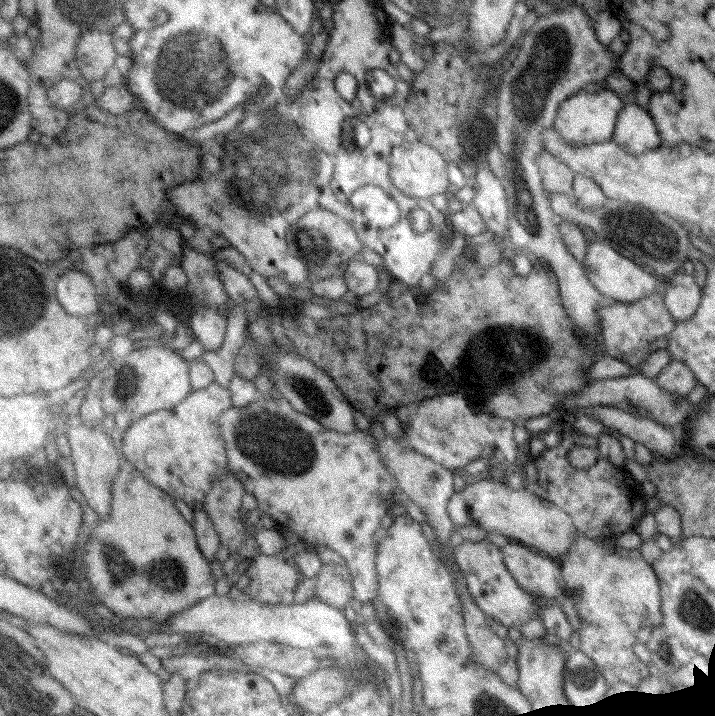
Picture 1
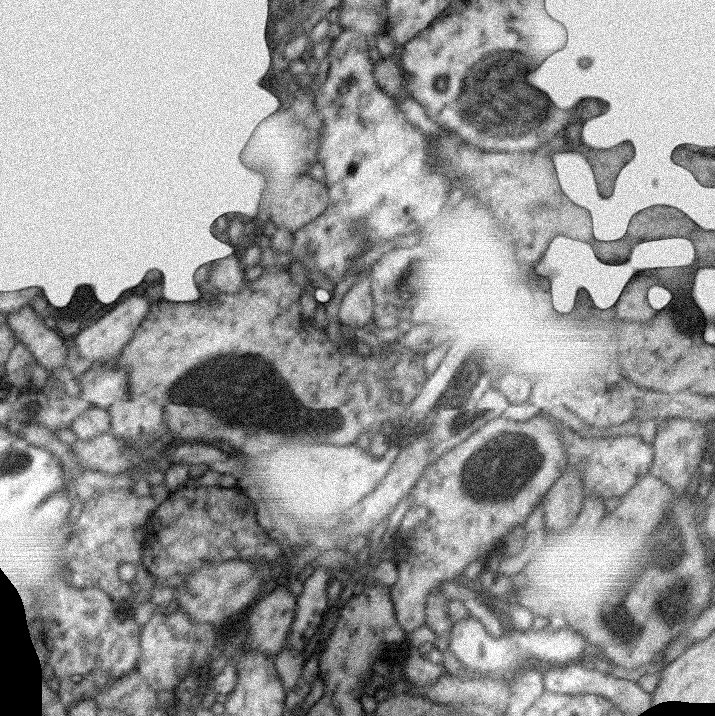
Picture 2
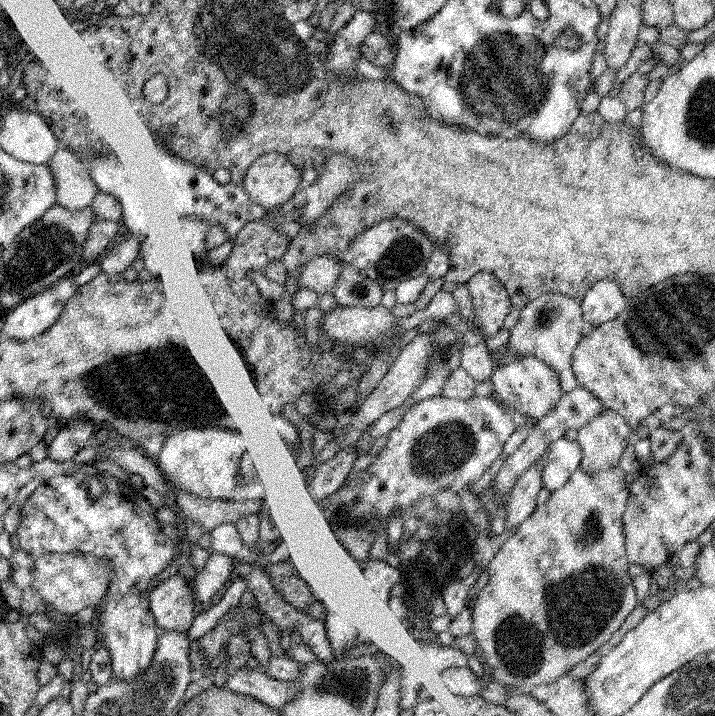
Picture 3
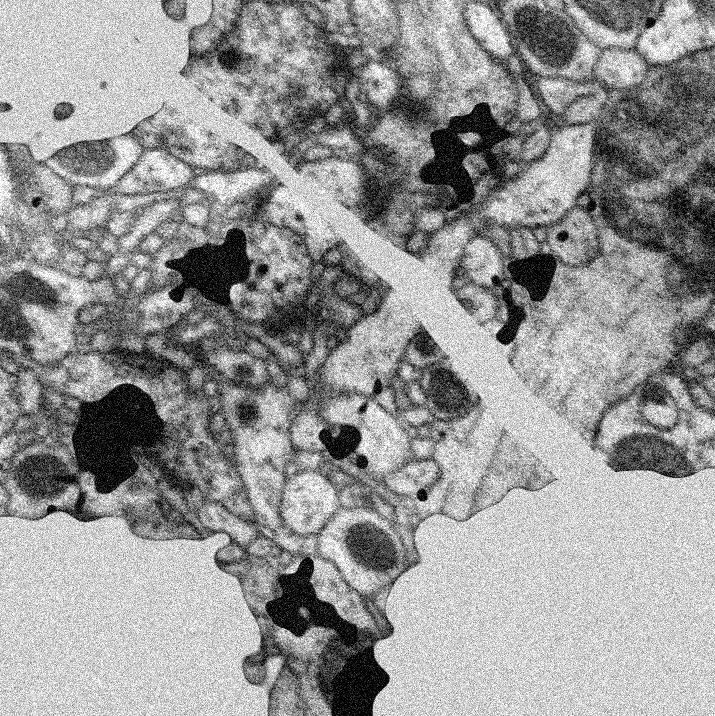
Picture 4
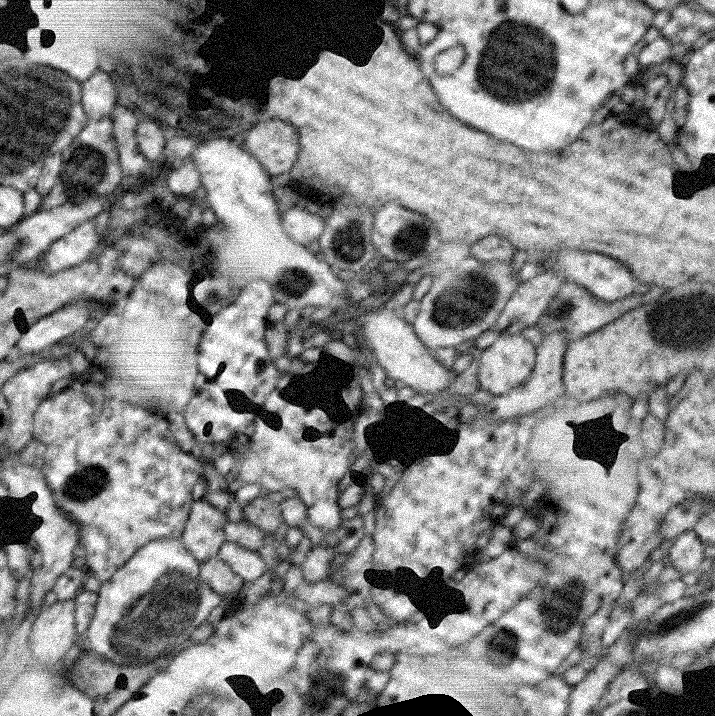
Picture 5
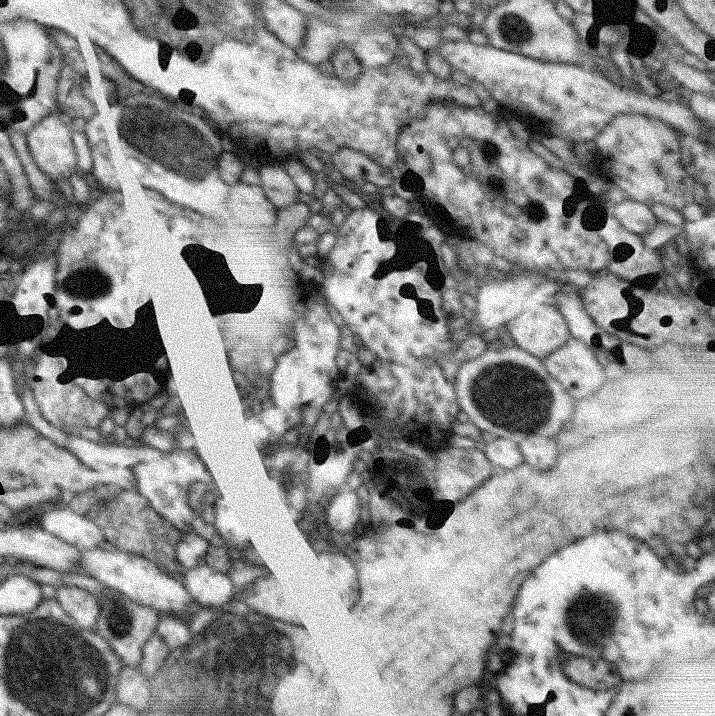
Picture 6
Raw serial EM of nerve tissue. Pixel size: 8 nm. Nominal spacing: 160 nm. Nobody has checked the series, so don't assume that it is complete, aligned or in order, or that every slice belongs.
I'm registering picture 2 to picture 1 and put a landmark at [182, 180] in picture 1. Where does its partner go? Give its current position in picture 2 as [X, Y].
[525, 205]

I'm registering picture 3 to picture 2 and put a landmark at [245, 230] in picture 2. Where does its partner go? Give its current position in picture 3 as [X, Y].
[224, 202]

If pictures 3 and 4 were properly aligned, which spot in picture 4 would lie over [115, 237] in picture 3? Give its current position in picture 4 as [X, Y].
[549, 114]

